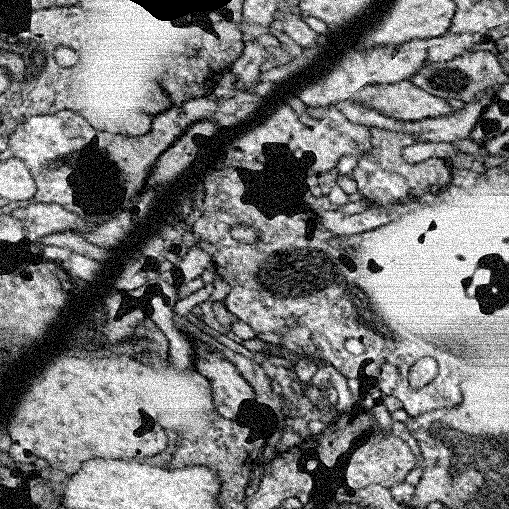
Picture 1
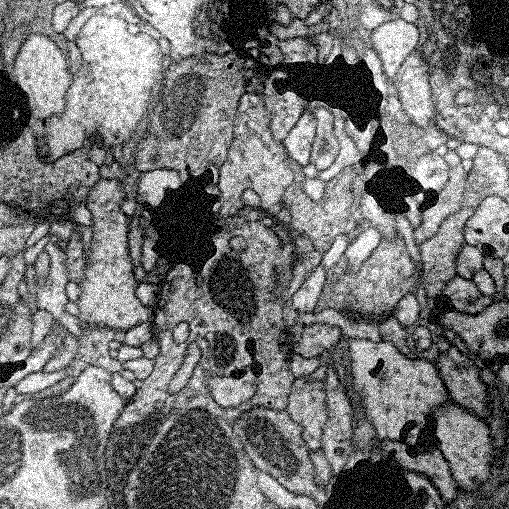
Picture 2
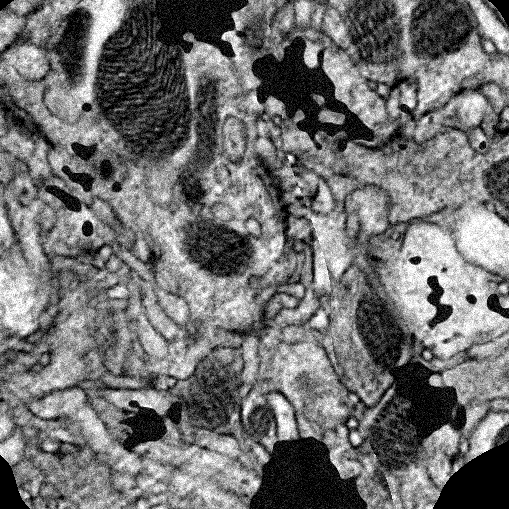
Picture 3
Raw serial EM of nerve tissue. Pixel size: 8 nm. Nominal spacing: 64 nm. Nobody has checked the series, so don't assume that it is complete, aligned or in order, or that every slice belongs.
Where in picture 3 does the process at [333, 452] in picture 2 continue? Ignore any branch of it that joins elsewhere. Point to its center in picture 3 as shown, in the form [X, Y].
[27, 220]

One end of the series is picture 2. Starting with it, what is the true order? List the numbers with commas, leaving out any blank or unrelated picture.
2, 3, 1

